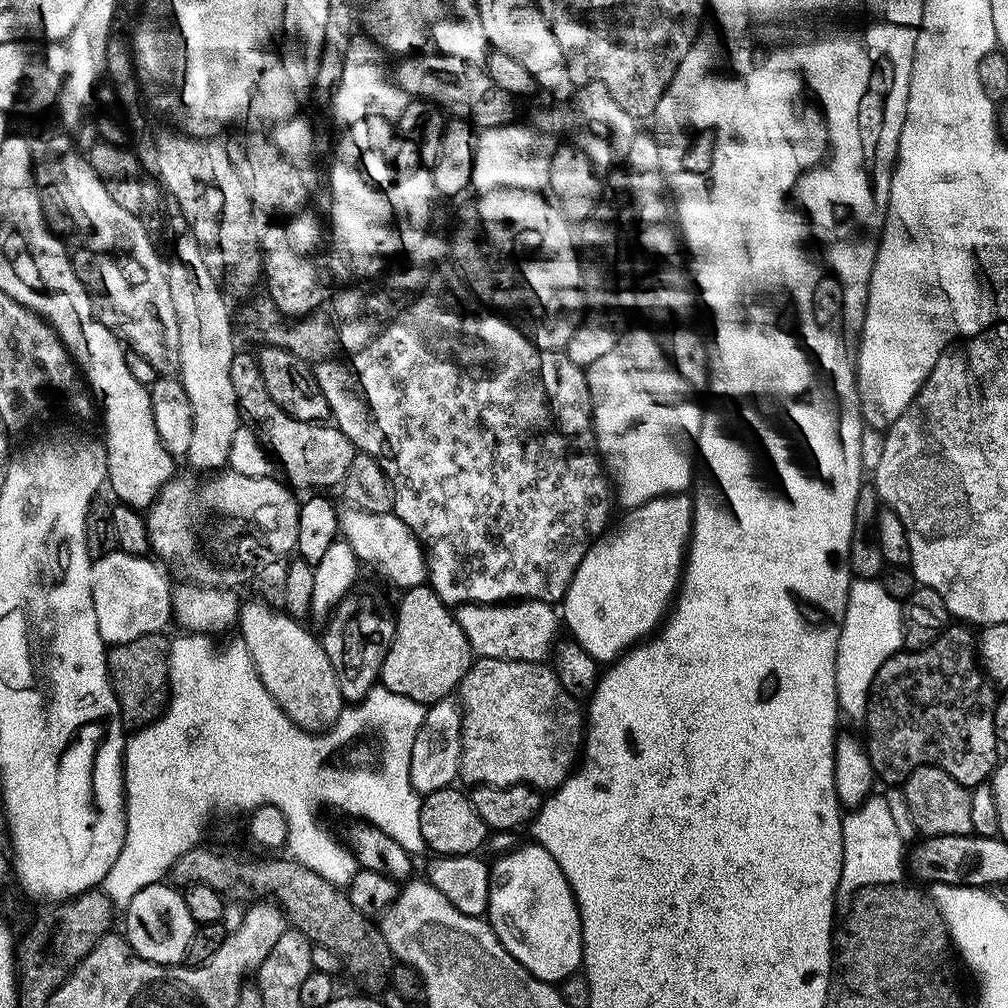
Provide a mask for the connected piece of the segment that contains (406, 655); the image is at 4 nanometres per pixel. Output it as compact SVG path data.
M427 583L409 588L403 593L394 611L394 638L380 671L379 683L425 706L449 699L459 689L464 675L474 663L466 634L458 626L453 609L438 598Z

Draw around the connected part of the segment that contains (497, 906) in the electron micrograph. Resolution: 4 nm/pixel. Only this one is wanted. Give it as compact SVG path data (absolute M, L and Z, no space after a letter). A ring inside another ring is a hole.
M527 843L495 857L496 865L490 868L486 919L504 949L519 964L539 980L556 984L573 975L584 958L580 911L558 862L542 845Z

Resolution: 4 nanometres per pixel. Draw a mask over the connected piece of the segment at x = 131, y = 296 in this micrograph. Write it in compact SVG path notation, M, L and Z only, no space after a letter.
M56 130L34 148L33 176L41 188L40 201L48 225L63 237L72 237L79 247L72 252L72 264L91 298L93 315L131 351L142 355L159 375L175 375L181 360L181 335L177 311L170 295L168 266L158 254L153 237L146 233L137 213L120 204L108 190L109 185L90 166L71 136Z

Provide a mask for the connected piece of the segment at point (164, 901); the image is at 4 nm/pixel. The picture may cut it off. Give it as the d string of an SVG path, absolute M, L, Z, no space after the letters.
M166 883L148 885L134 894L123 913L122 932L135 955L155 964L176 966L187 957L190 938L197 924L190 918L190 910L186 910L183 895L171 883Z

